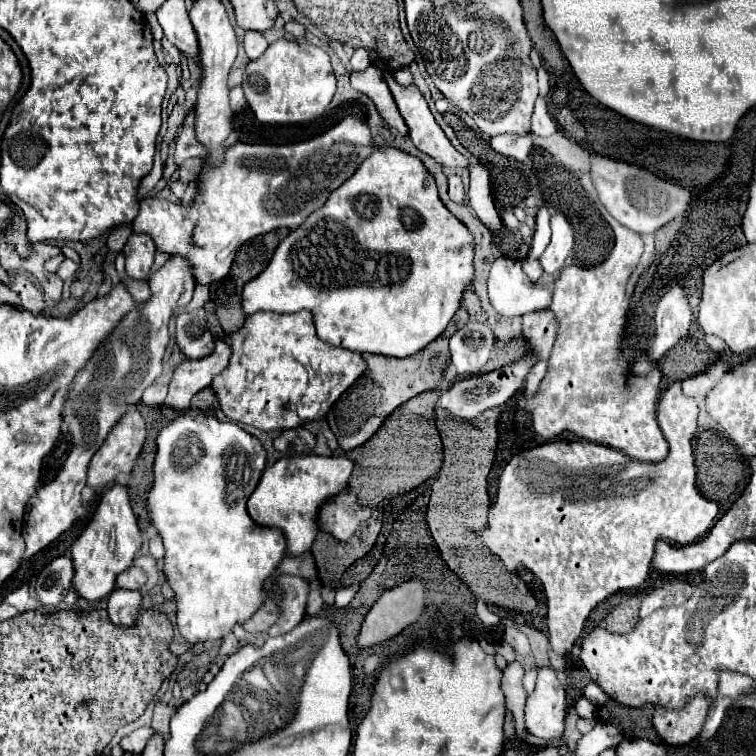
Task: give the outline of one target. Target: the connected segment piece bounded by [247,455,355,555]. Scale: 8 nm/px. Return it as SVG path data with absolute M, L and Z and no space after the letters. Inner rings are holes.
M283 457L269 465L257 489L247 501L247 511L255 523L277 527L283 531L287 539L287 553L305 555L315 537L317 537L317 507L321 499L329 499L329 495L337 495L341 487L349 487L349 477L353 473L355 463L347 457Z

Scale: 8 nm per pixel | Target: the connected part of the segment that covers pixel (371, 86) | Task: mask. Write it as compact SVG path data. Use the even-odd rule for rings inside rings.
M369 65L365 71L353 71L351 73L351 87L365 93L377 107L379 115L383 117L383 121L397 129L401 135L407 135L407 127L405 127L405 121L393 101L393 95L389 91L389 87L385 85L383 77L381 77L381 71L373 65Z

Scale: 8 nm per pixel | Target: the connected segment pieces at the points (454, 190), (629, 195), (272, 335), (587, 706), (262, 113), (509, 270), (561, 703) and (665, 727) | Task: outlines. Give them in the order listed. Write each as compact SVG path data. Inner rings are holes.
M449 175L449 197L455 203L461 203L465 199L465 187L461 175Z
M601 155L591 157L591 179L593 179L593 185L597 189L597 195L599 195L599 201L603 203L603 207L621 225L633 229L639 235L655 233L659 227L663 227L665 223L669 223L677 215L681 215L691 201L689 189L663 181L643 167L629 165L623 161L613 161L613 159L607 159ZM631 179L633 179L633 187L631 187Z
M259 311L257 315L249 315L245 325L233 335L213 335L215 339L225 339L229 349L233 351L229 359L229 367L221 371L211 383L215 393L219 395L223 413L239 425L253 425L261 431L285 431L295 429L303 424L297 414L299 405L313 405L321 403L321 417L329 413L329 407L367 371L367 363L361 353L333 347L321 341L313 327L313 313L299 311L299 313L265 313Z
M581 697L575 703L575 710L580 717L592 720L593 722L597 721L597 707L590 701L587 701L585 697Z
M279 39L245 69L243 91L259 123L295 125L319 119L335 95L335 75L329 55L309 43Z
M499 257L491 267L489 299L495 311L505 317L521 317L551 307L551 291L531 283L521 263L509 257Z
M539 667L535 691L527 697L525 705L527 731L543 741L563 737L565 709L565 689L561 687L555 671L551 667Z
M695 695L693 699L689 699L689 703L681 707L681 711L655 707L653 727L665 743L673 747L687 745L699 737L709 707L711 707L711 699L705 699L703 695Z

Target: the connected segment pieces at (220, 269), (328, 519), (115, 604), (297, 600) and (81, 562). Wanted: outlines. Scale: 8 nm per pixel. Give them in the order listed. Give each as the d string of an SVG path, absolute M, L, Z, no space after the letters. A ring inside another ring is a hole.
M345 117L339 125L309 141L282 145L238 141L227 149L221 167L201 173L201 193L195 195L189 211L181 205L161 205L159 197L147 197L133 221L133 233L149 235L161 251L185 255L197 283L207 285L229 273L233 257L245 241L281 227L297 229L369 155L369 127L355 117Z
M351 489L329 499L319 511L319 529L331 533L339 541L346 542L361 521L371 515L369 509L361 509L357 505L357 497Z
M115 589L107 599L109 619L117 625L133 625L141 609L141 593Z
M281 575L279 583L281 583L281 587L285 587L285 599L281 599L281 603L277 603L283 609L283 615L269 629L271 637L289 633L291 629L295 629L303 621L307 597L309 597L309 583L301 577ZM283 603L285 603L285 607L283 607Z
M115 483L103 493L91 521L71 545L71 559L75 565L73 589L77 589L77 593L89 601L99 601L107 597L115 589L115 577L131 565L139 547L141 533L129 503L127 487Z

